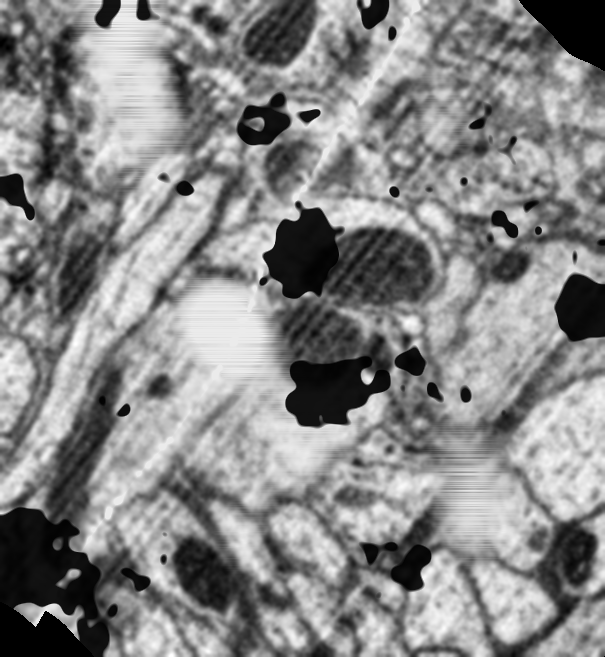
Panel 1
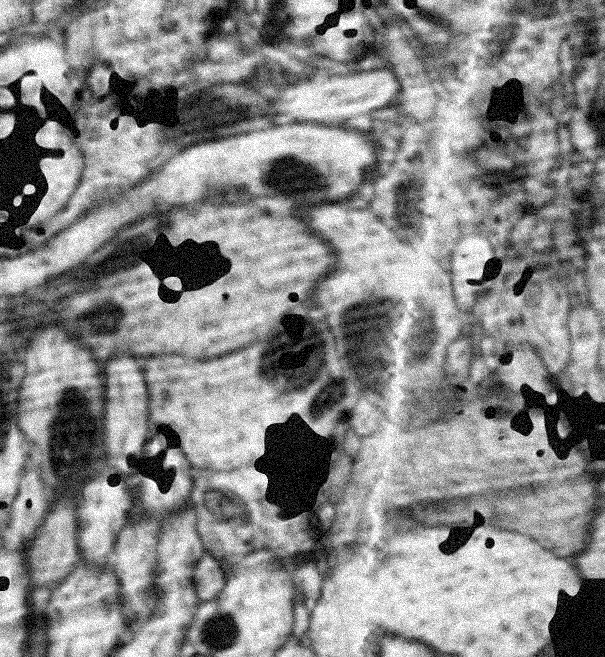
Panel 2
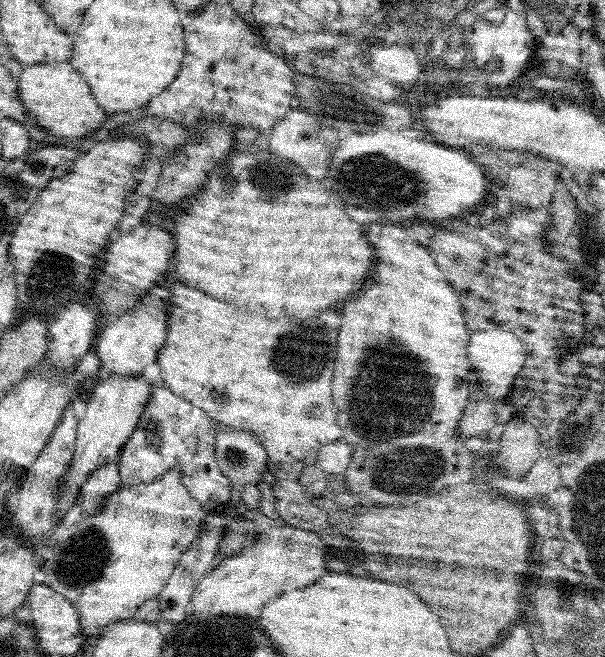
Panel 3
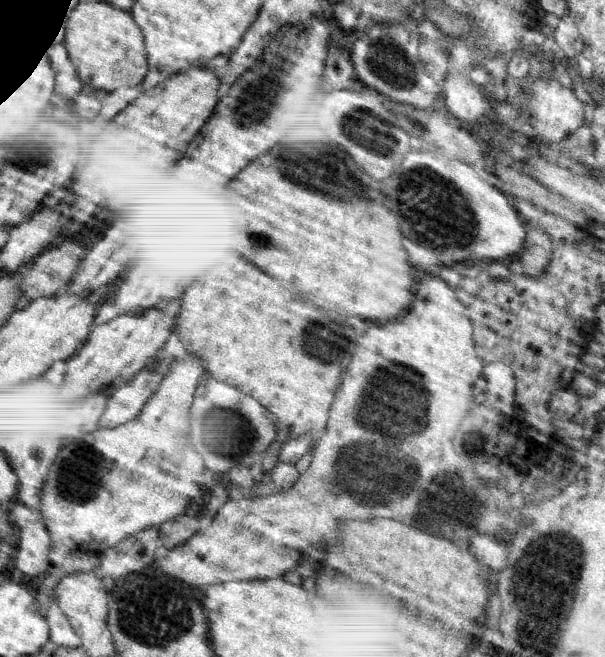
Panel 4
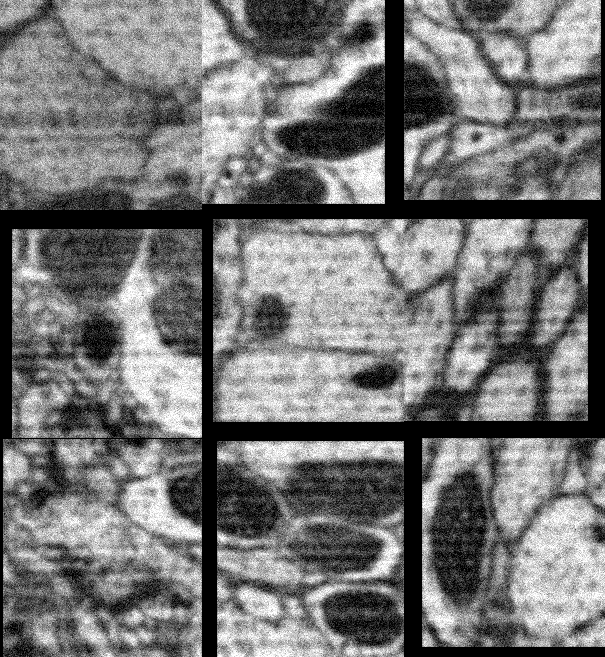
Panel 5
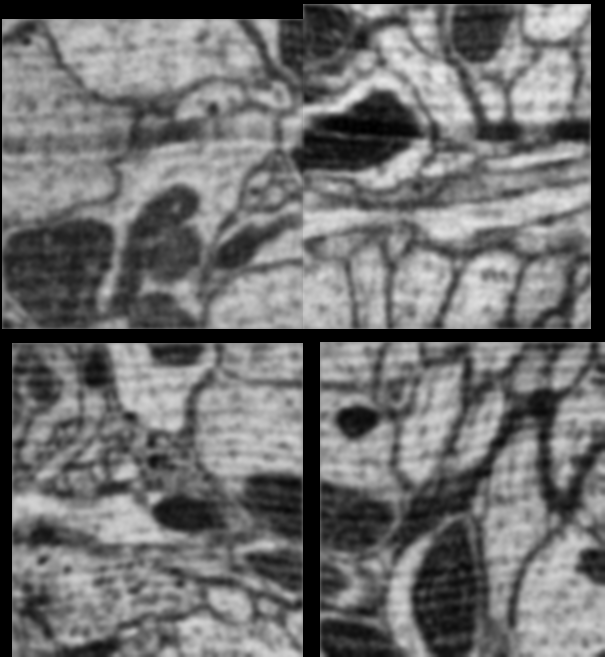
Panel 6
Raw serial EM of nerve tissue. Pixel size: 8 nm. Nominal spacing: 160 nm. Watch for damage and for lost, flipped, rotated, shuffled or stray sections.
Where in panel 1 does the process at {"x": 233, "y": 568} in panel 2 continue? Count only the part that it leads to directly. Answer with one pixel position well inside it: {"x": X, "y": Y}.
{"x": 442, "y": 612}

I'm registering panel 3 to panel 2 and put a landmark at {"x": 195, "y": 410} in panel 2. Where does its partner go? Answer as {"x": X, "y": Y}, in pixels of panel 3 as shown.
{"x": 180, "y": 340}

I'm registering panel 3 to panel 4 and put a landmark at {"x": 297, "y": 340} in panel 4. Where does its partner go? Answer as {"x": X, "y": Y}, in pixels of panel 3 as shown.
{"x": 291, "y": 361}

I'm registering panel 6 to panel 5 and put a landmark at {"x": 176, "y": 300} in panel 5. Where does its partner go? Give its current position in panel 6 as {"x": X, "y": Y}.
{"x": 161, "y": 311}

